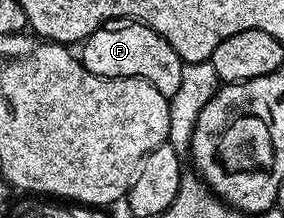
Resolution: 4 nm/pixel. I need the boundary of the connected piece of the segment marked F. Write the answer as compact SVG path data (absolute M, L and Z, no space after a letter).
M124 20L119 24L105 24L84 39L82 49L84 51L79 51L78 57L87 70L94 72L94 76L141 78L154 84L154 88L158 88L158 92L169 100L182 85L182 68L186 63L180 59L178 52L174 52L174 48L170 48L165 38L141 22Z

